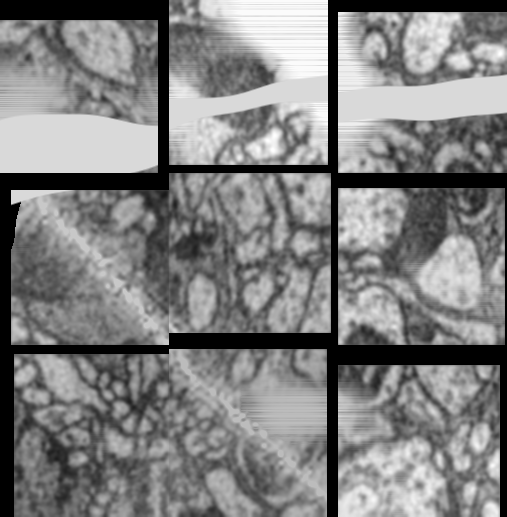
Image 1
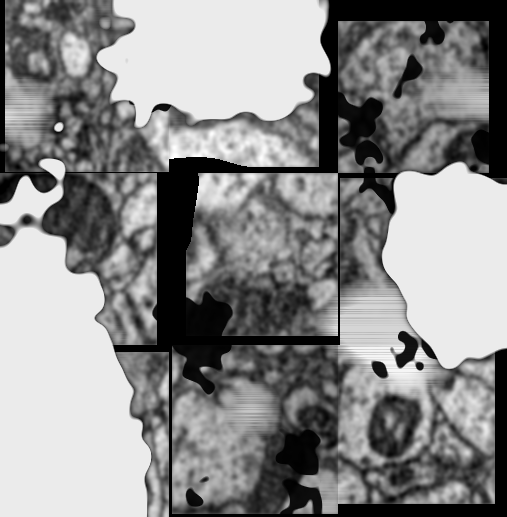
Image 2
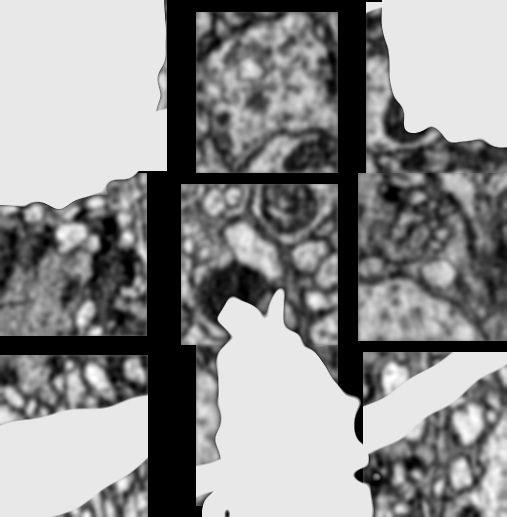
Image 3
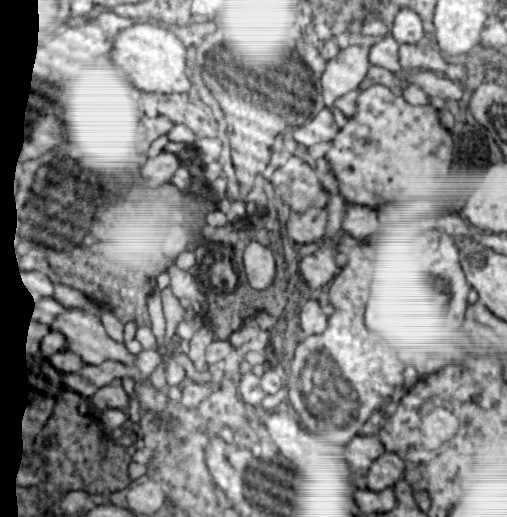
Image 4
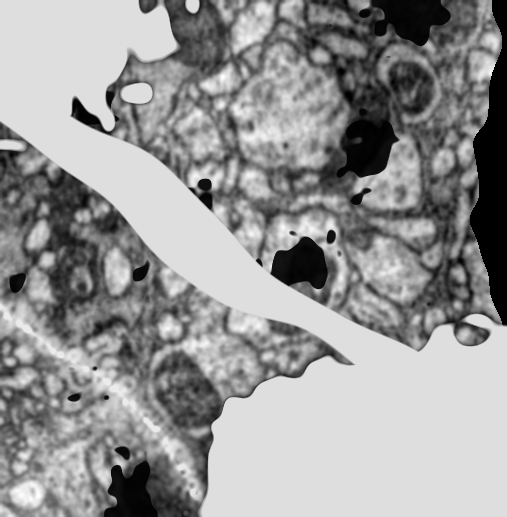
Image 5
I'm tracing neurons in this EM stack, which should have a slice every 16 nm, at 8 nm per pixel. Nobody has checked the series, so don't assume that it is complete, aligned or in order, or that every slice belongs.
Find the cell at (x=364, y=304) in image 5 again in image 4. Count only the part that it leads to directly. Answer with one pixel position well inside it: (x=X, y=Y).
(x=489, y=333)

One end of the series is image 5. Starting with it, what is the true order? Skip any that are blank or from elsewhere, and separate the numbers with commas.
5, 4, 1, 2, 3

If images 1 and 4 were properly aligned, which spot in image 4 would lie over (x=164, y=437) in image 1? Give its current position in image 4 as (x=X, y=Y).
(x=196, y=385)

